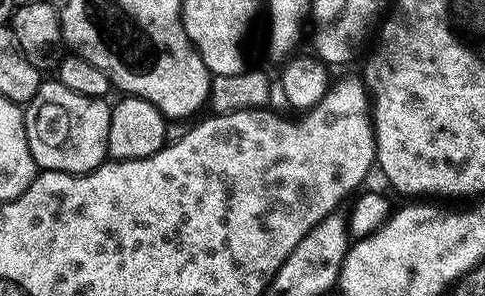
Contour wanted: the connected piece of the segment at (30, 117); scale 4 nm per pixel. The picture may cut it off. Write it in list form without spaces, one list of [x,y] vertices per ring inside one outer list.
[[[57,82],[43,83],[41,90],[36,94],[36,98],[32,98],[30,104],[25,105],[24,112],[26,112],[26,144],[30,147],[30,156],[39,164],[39,169],[42,172],[63,172],[64,174],[72,174],[73,176],[89,176],[90,173],[101,168],[103,164],[107,163],[110,147],[108,146],[108,130],[112,126],[112,108],[106,100],[93,100],[92,98],[84,98],[84,94],[75,94],[74,91],[68,90],[68,86]]]

